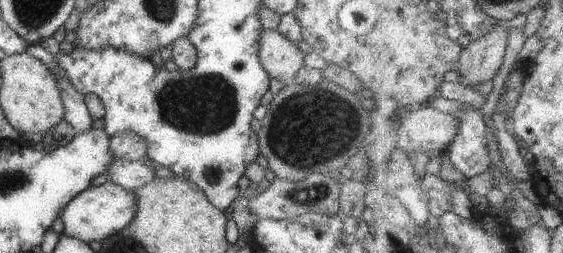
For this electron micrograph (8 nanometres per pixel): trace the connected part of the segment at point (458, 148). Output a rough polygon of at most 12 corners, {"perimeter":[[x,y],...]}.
{"perimeter":[[459,104],[449,160],[465,178],[492,168],[486,122]]}

